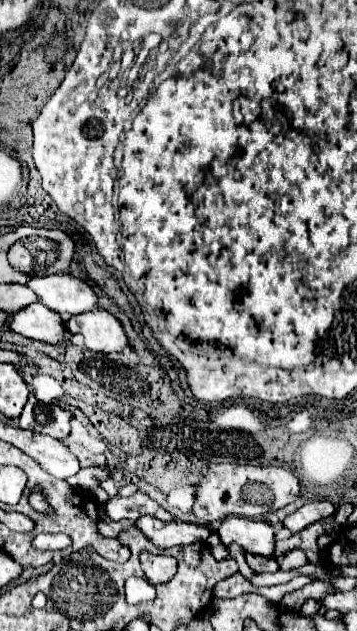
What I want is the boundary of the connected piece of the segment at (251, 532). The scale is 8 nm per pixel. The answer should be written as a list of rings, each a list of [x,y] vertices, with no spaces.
[[[227,518],[219,526],[219,540],[229,544],[239,544],[249,554],[271,556],[275,548],[273,528],[267,522],[255,522],[247,518]]]

